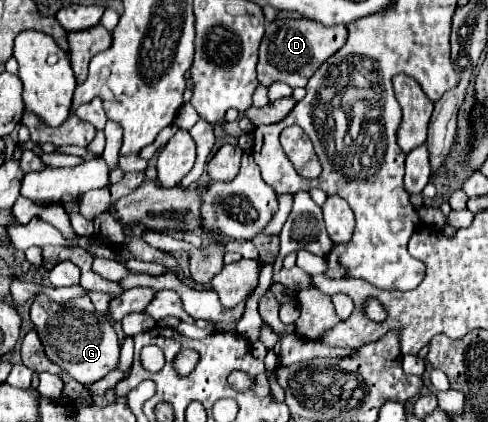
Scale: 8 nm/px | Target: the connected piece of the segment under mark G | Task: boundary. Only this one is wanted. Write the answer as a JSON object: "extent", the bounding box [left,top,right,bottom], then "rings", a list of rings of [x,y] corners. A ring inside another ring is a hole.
{"extent":[30,293,120,385],"rings":[[[38,293],[30,307],[30,319],[40,335],[48,359],[60,369],[68,371],[76,381],[92,385],[118,367],[120,345],[116,331],[108,317],[94,309],[90,297],[76,297],[66,303],[56,303],[44,293]]]}

